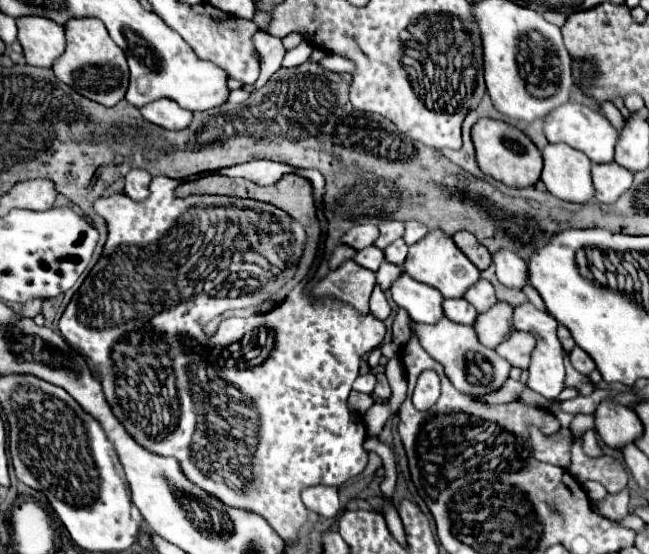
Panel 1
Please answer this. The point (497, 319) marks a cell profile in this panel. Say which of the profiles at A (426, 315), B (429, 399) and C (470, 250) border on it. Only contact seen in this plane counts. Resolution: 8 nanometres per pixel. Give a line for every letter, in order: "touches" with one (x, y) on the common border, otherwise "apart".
A: apart
B: apart
C: apart

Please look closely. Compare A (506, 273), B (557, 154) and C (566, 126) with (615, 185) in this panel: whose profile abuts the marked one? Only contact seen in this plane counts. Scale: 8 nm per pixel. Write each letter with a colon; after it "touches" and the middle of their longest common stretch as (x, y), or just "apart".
A: apart
B: touches (592, 182)
C: touches (603, 163)

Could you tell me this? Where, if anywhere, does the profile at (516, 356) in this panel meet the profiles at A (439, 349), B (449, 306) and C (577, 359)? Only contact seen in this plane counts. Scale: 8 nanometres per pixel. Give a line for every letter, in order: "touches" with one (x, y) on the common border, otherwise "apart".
A: touches (502, 357)
B: apart
C: apart

